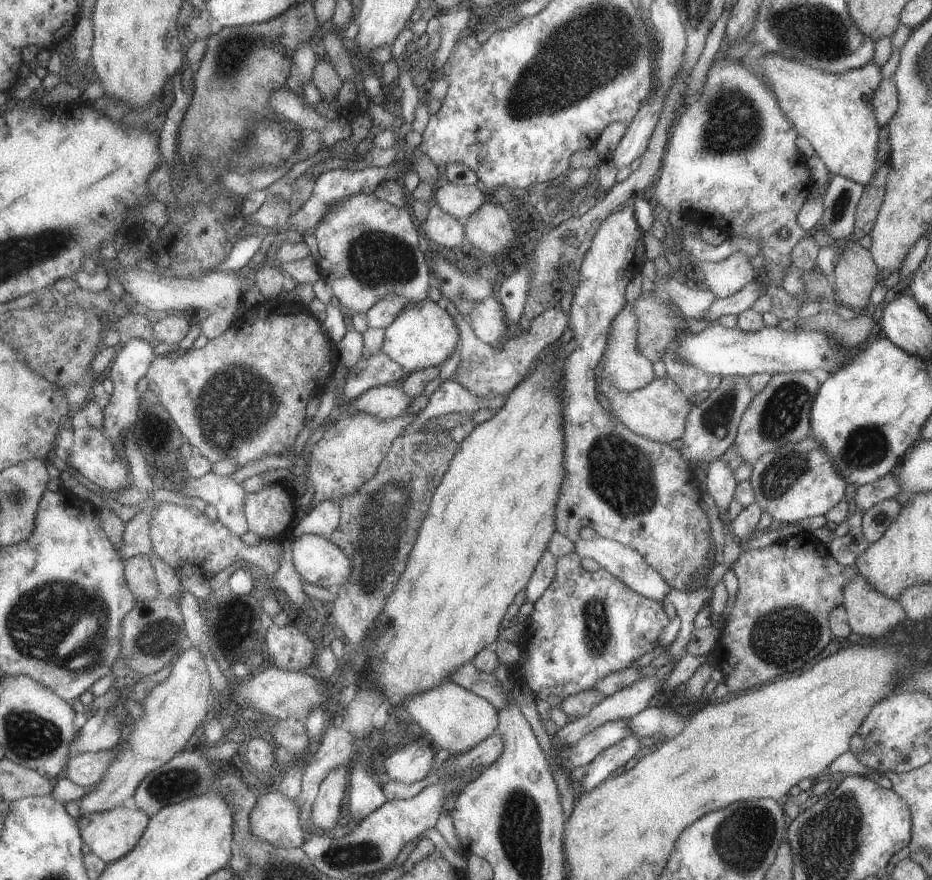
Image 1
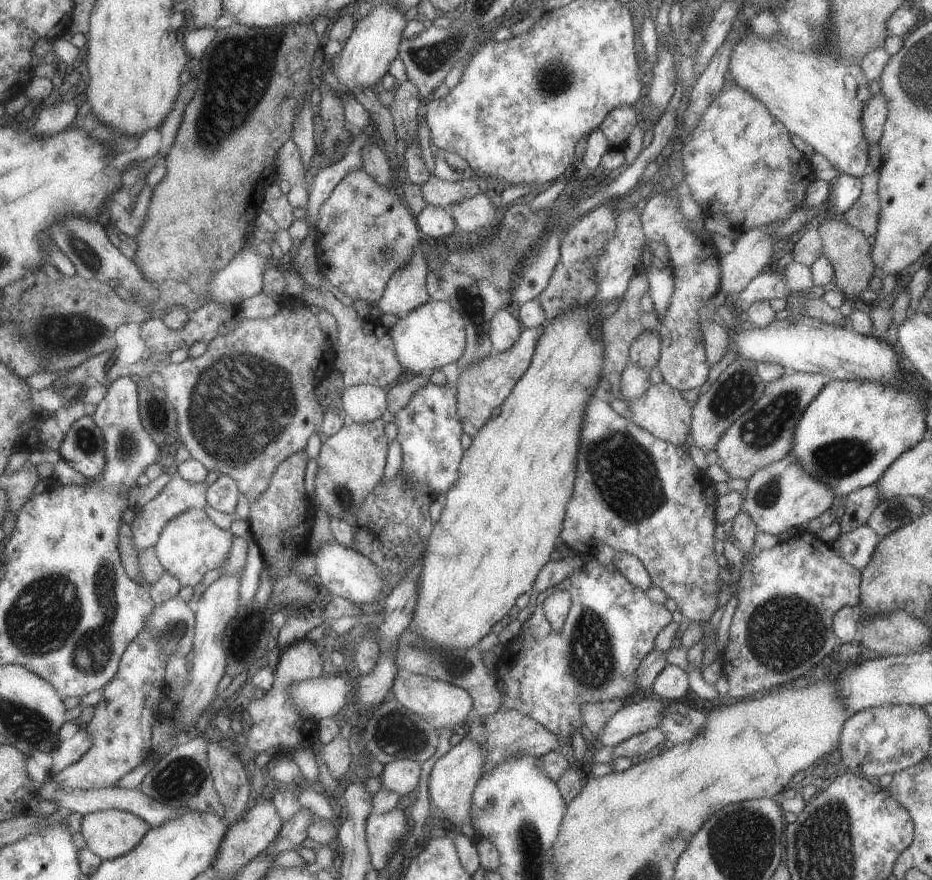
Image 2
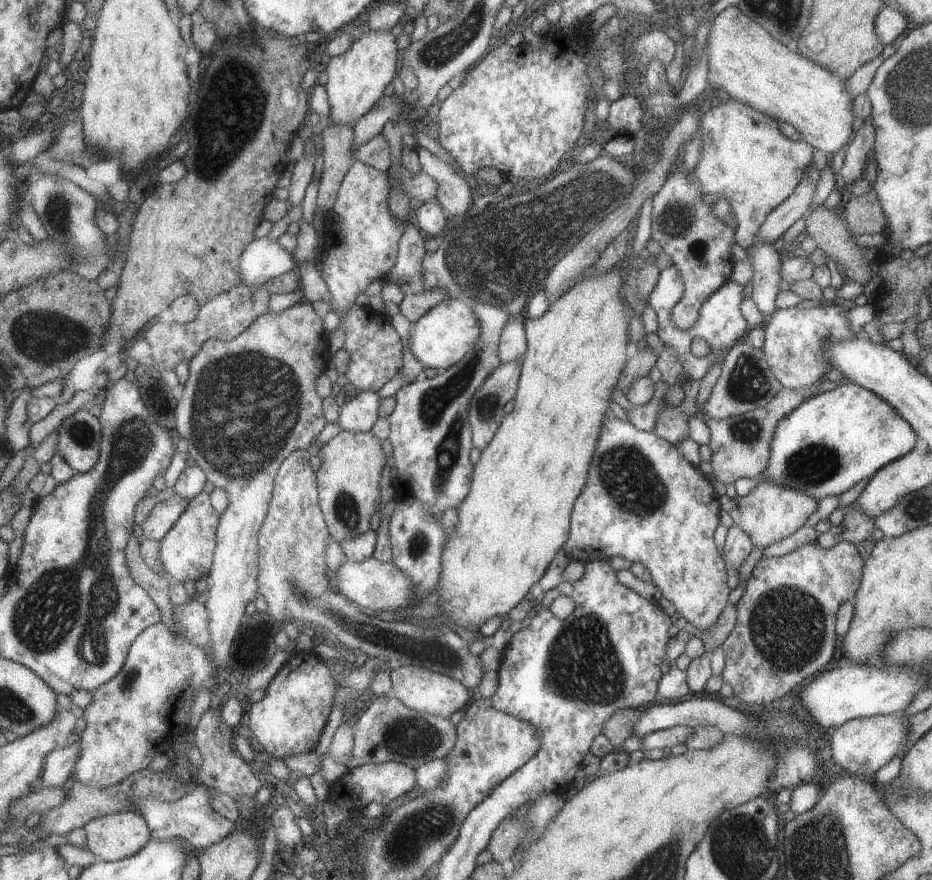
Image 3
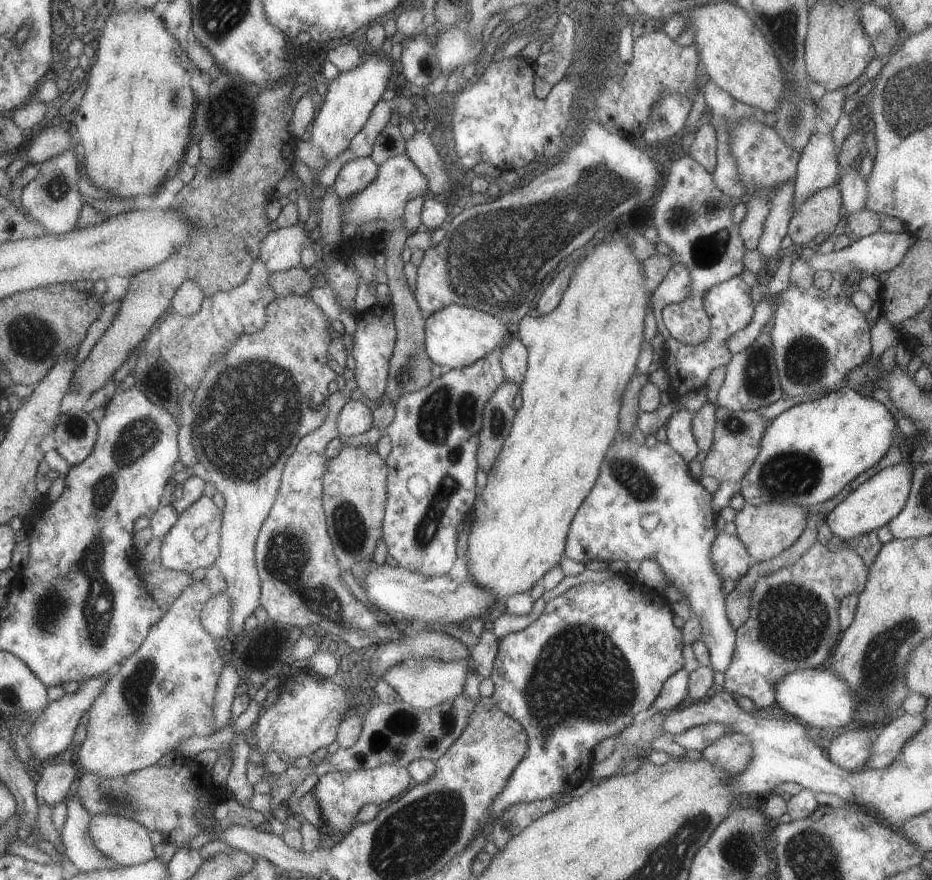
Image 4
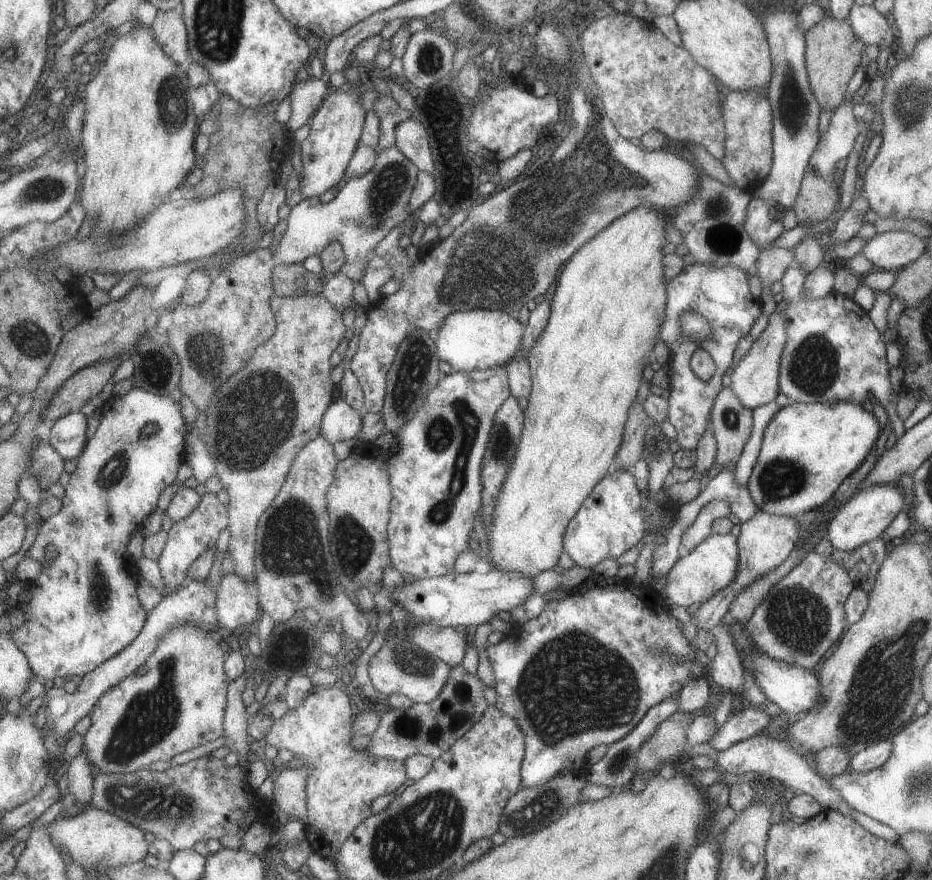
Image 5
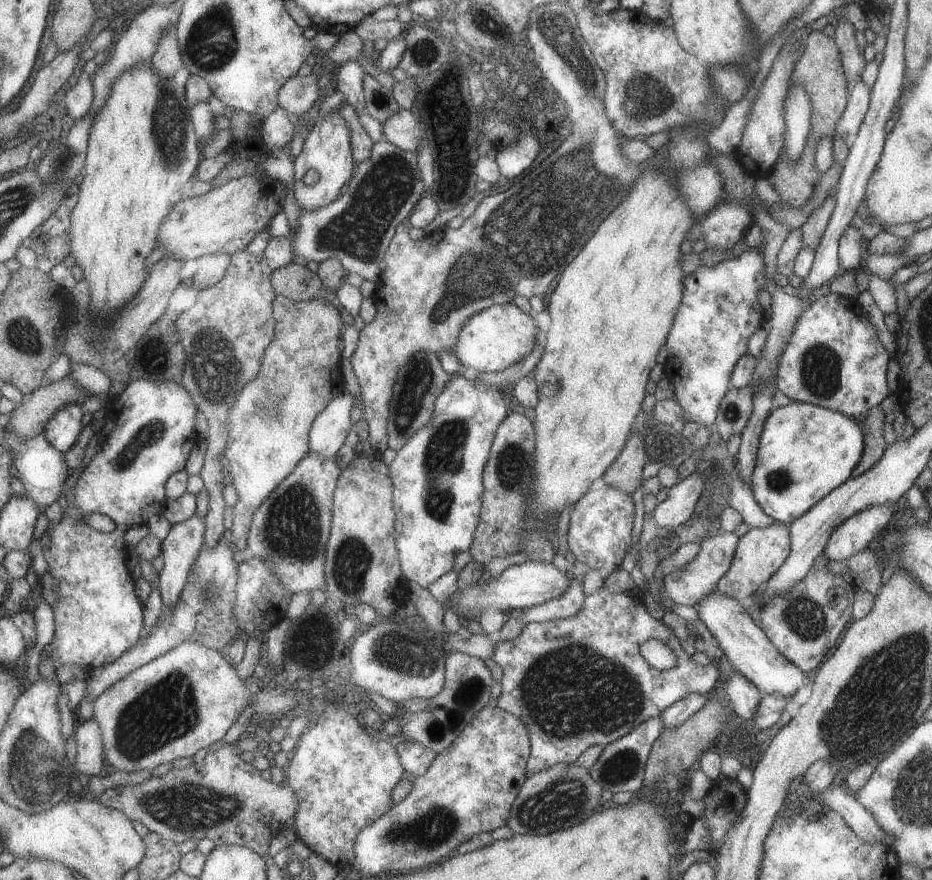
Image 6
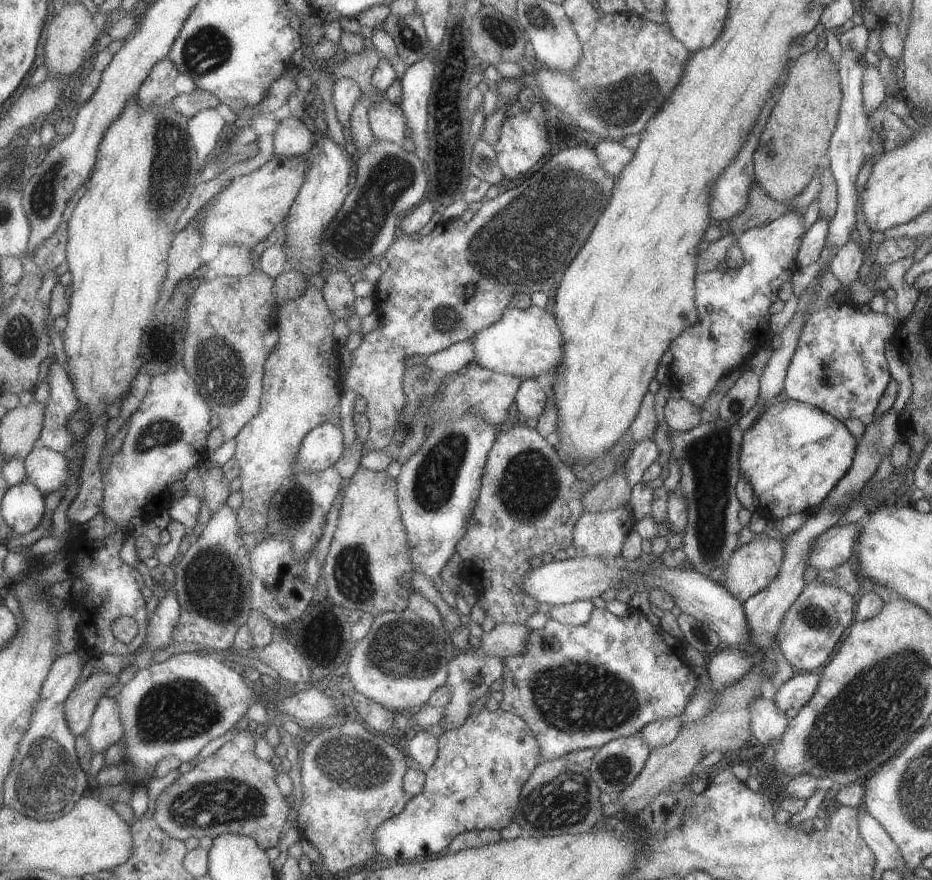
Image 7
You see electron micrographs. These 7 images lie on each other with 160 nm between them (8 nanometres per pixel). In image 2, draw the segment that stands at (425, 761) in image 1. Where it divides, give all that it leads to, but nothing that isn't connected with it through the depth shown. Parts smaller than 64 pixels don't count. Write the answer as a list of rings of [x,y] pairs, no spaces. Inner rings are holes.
[[[407,759],[392,760],[383,765],[379,775],[380,788],[393,791],[396,795],[404,795],[417,786],[419,774],[420,763]]]

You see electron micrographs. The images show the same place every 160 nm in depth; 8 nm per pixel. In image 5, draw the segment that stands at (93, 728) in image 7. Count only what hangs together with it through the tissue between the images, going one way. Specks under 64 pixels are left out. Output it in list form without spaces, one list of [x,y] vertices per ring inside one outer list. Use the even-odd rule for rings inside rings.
[[[85,750],[72,759],[67,769],[67,778],[69,794],[74,796],[75,803],[91,804],[96,774],[97,770]]]

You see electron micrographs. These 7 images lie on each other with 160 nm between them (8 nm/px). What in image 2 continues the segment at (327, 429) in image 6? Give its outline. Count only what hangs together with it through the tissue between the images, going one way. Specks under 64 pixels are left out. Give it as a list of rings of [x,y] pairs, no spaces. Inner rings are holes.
[[[345,385],[340,394],[346,420],[357,424],[368,423],[379,419],[387,411],[386,389],[373,385]]]

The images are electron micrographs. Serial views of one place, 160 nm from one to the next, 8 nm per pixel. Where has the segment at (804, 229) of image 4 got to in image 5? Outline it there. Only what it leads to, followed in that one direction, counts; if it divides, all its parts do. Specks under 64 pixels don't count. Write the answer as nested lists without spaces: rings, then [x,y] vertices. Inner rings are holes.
[[[807,168],[791,207],[799,224],[807,218],[821,222],[828,218],[831,212],[838,209],[838,203],[839,192],[836,186]]]

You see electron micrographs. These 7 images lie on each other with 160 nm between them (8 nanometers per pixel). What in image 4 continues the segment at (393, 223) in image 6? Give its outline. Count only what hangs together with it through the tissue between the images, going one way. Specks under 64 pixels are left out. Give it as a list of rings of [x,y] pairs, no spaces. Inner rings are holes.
[[[405,153],[386,158],[378,164],[378,174],[362,191],[340,199],[342,240],[347,242],[355,234],[361,234],[361,224],[372,220],[384,220],[388,223],[402,218],[403,207],[408,200],[415,197],[428,196],[426,178],[407,158]],[[302,222],[269,231],[261,241],[258,258],[269,273],[299,266],[301,248],[316,246],[315,234],[307,235]]]

